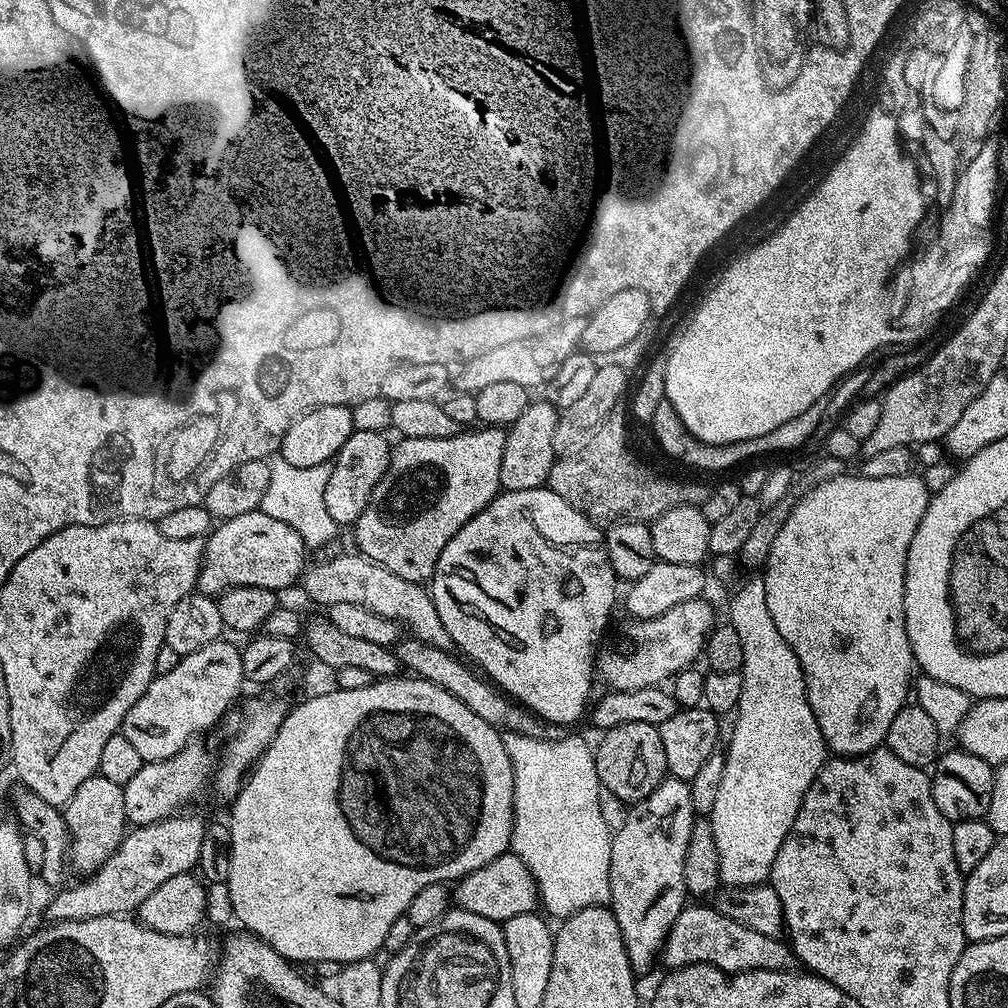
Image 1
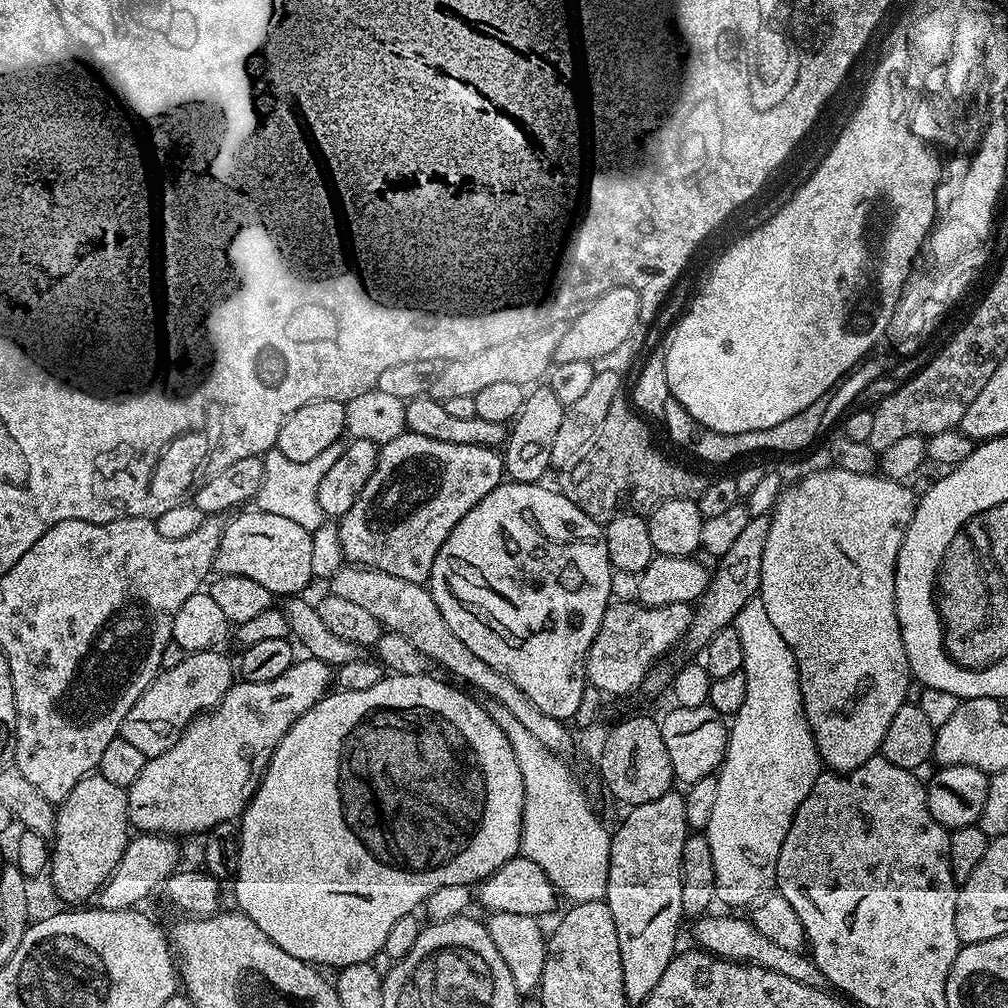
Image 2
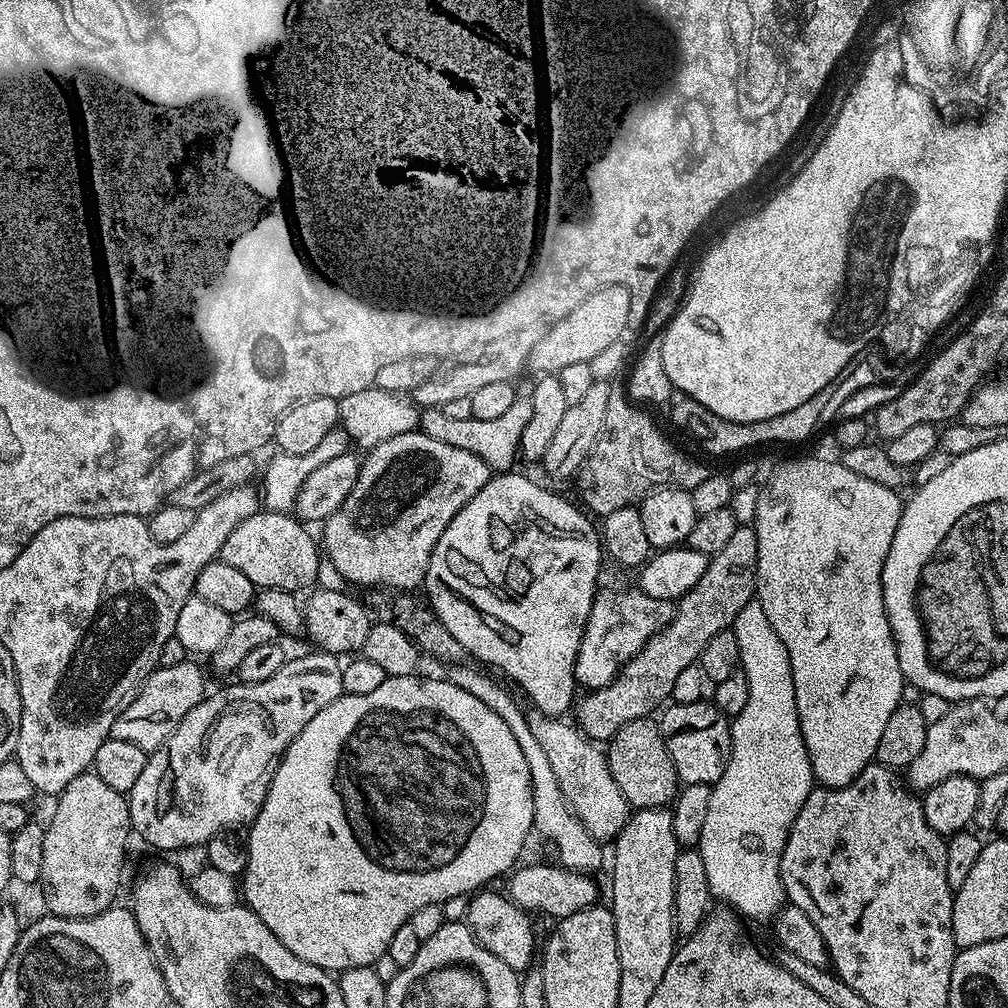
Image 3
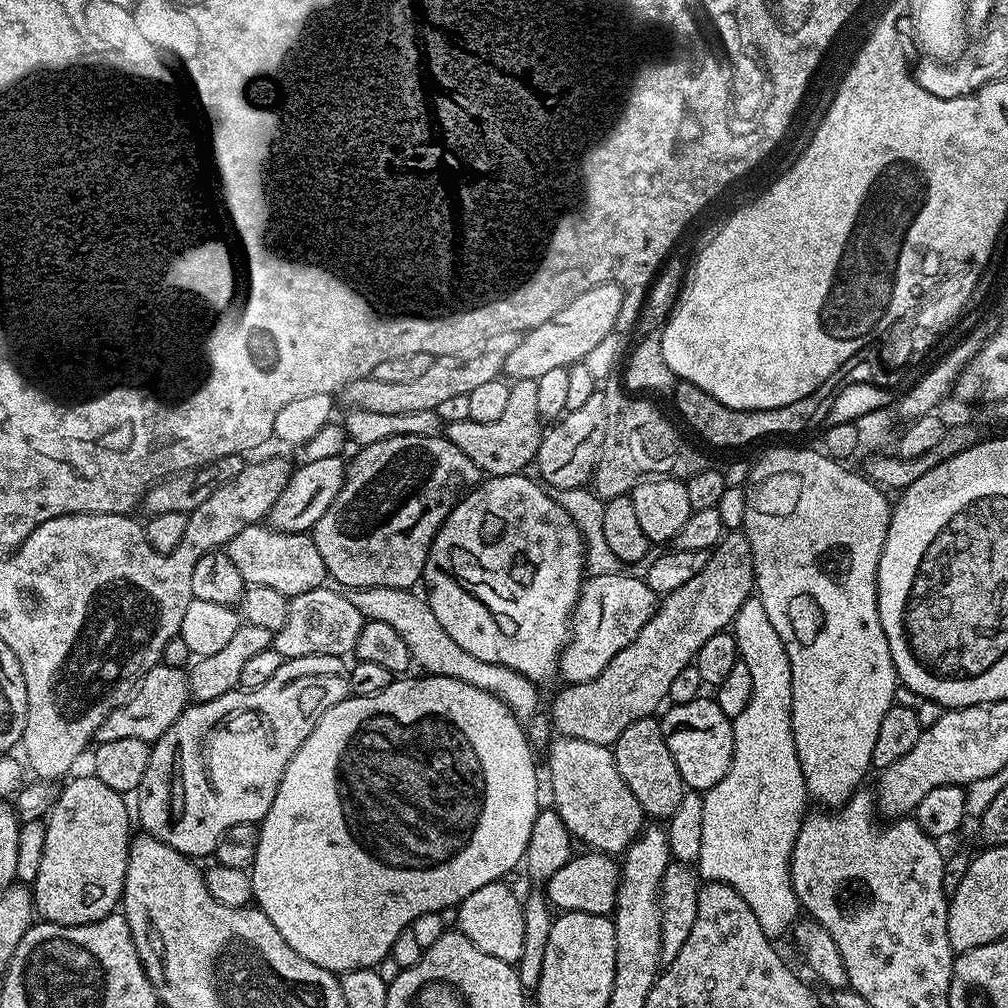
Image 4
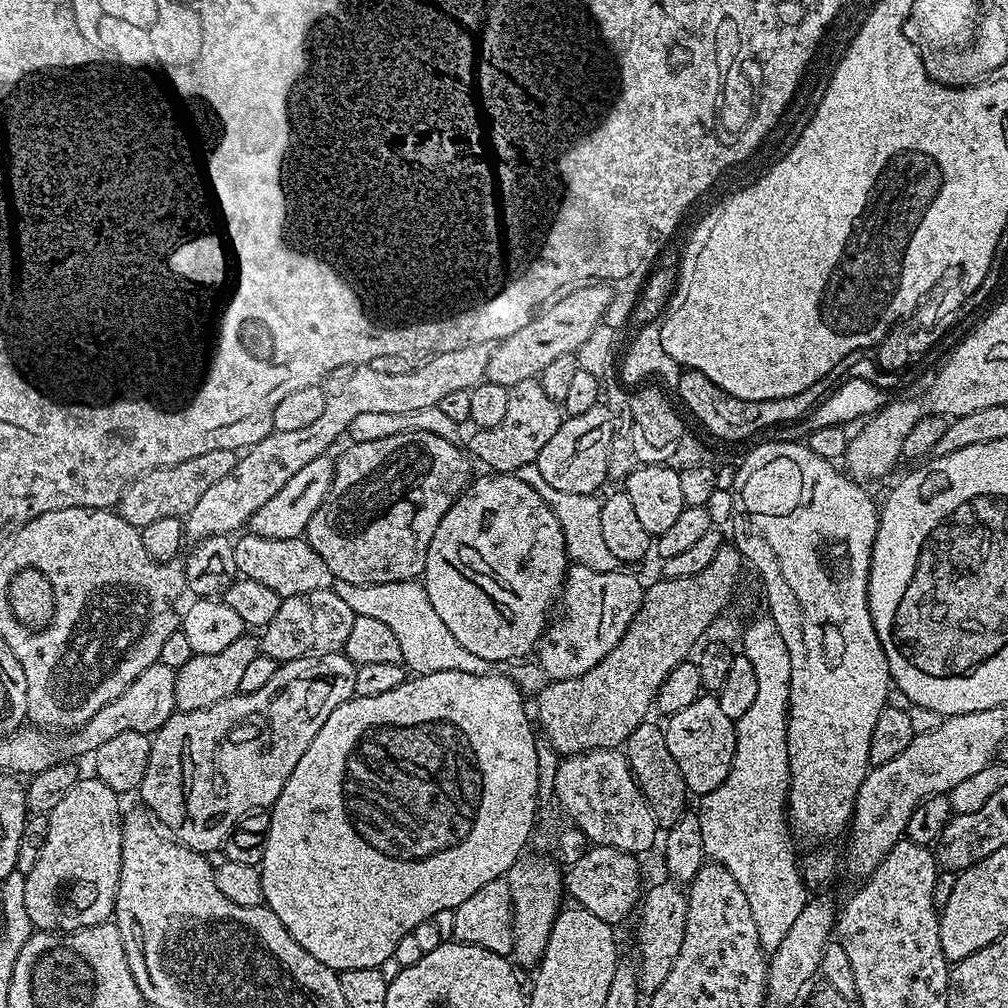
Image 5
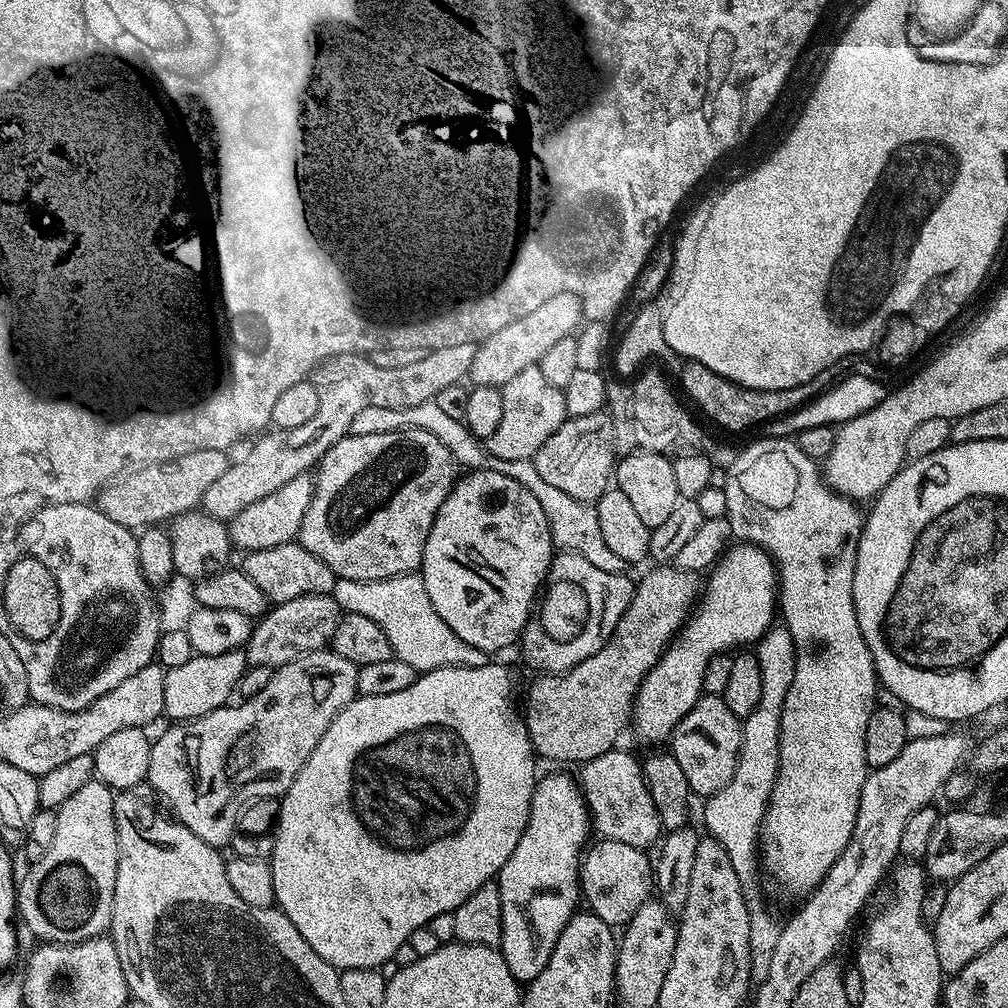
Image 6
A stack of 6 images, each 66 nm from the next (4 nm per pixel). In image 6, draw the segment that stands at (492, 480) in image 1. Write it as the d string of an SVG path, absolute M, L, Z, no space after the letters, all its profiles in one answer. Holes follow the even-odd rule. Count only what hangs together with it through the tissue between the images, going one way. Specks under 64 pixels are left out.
M402 428L398 432L387 432L386 434L358 434L357 436L349 434L344 436L337 444L330 446L330 450L326 450L326 454L320 459L319 465L315 469L314 479L316 489L310 498L310 506L306 506L306 518L302 518L298 537L299 544L306 550L310 550L310 554L314 554L314 558L326 562L326 566L330 566L330 570L339 579L381 580L382 578L401 576L407 572L416 572L423 565L426 538L434 526L434 518L438 514L442 502L446 502L450 490L457 482L458 465L450 454L450 450L446 450L446 446L442 446L442 442L438 442L438 438L434 438L434 434L417 428Z

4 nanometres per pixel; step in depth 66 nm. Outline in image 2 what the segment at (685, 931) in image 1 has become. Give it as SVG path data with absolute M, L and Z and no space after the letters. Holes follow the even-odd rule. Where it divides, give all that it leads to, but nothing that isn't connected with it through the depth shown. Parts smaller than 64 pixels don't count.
M705 914L695 921L696 924L692 928L692 936L696 939L695 947L711 954L712 956L720 956L723 960L733 960L735 964L753 964L759 968L770 970L774 974L783 974L785 978L791 978L793 982L802 982L802 986L810 986L811 988L827 989L829 987L828 979L822 974L822 970L818 970L818 966L812 961L811 955L799 952L798 950L790 950L775 942L771 938L766 938L766 934L760 933L753 926L751 919L744 918L739 920L739 915L728 914L732 916L712 916L713 914Z

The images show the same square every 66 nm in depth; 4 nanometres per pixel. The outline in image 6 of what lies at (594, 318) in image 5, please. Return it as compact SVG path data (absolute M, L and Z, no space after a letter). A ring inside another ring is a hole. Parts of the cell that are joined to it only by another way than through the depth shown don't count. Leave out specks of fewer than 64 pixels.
M554 294L554 298L546 298L542 306L525 312L510 326L502 326L494 334L476 344L474 362L470 366L468 376L473 385L494 386L503 388L514 374L522 374L522 370L539 365L542 354L550 350L562 338L573 335L582 324L582 301L574 294Z

